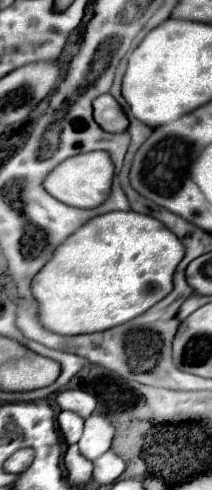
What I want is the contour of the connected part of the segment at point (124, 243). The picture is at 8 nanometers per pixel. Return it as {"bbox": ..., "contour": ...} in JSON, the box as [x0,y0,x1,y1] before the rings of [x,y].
{"bbox":[31,211,185,335],"contour":[[[111,211],[89,219],[61,243],[49,263],[33,277],[31,293],[39,303],[41,325],[59,335],[97,333],[135,319],[167,297],[173,289],[173,273],[185,255],[185,247],[161,221],[135,211]]]}

